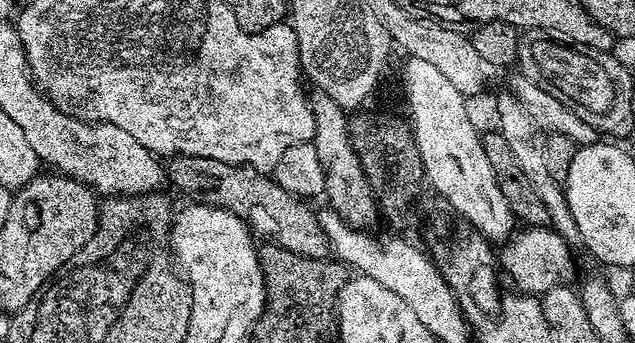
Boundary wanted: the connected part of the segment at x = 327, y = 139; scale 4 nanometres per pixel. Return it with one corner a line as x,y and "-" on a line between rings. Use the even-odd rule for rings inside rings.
317,95
312,98
313,118
315,119
315,135
312,145
319,155
319,163
323,166
323,179
325,191
323,194
328,208
335,210
354,229
368,230
368,225
379,221
379,206
377,198
373,196
373,189
367,183
363,175
363,169
359,163
359,157
355,155
355,149
351,147
349,138
349,117
346,110
339,108
329,97

